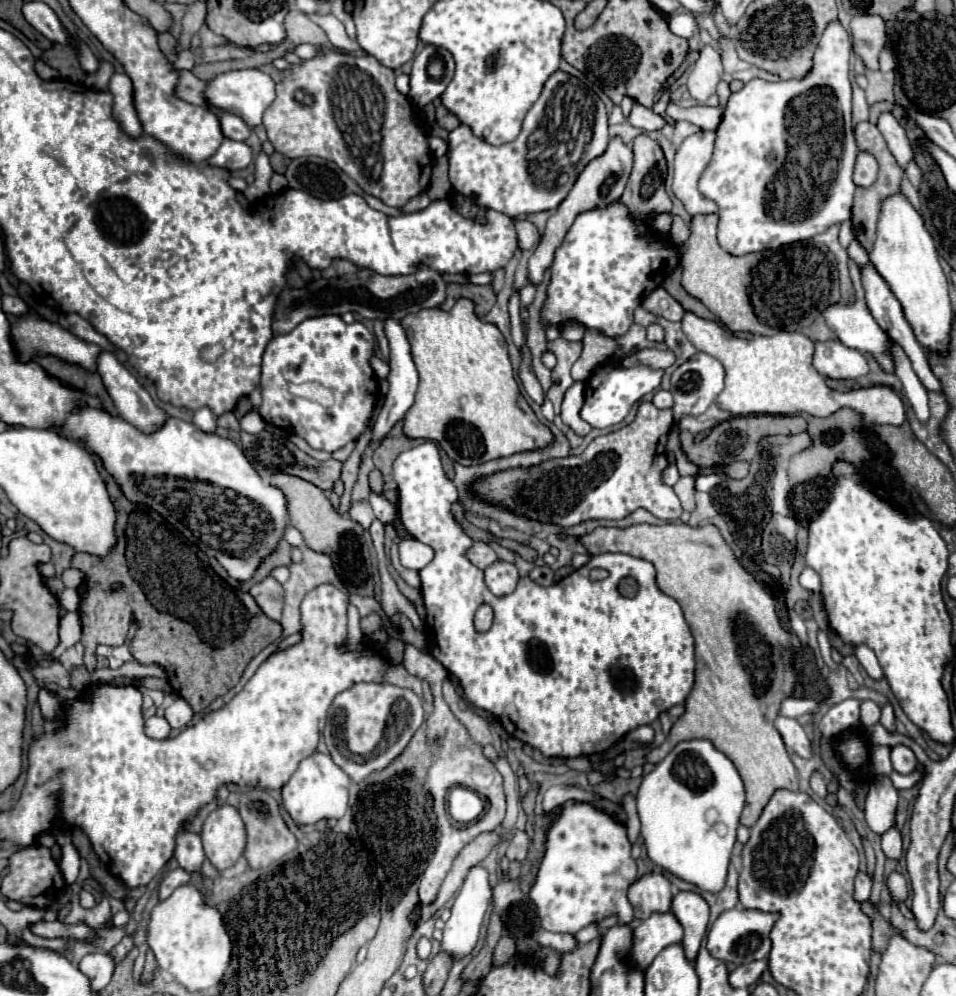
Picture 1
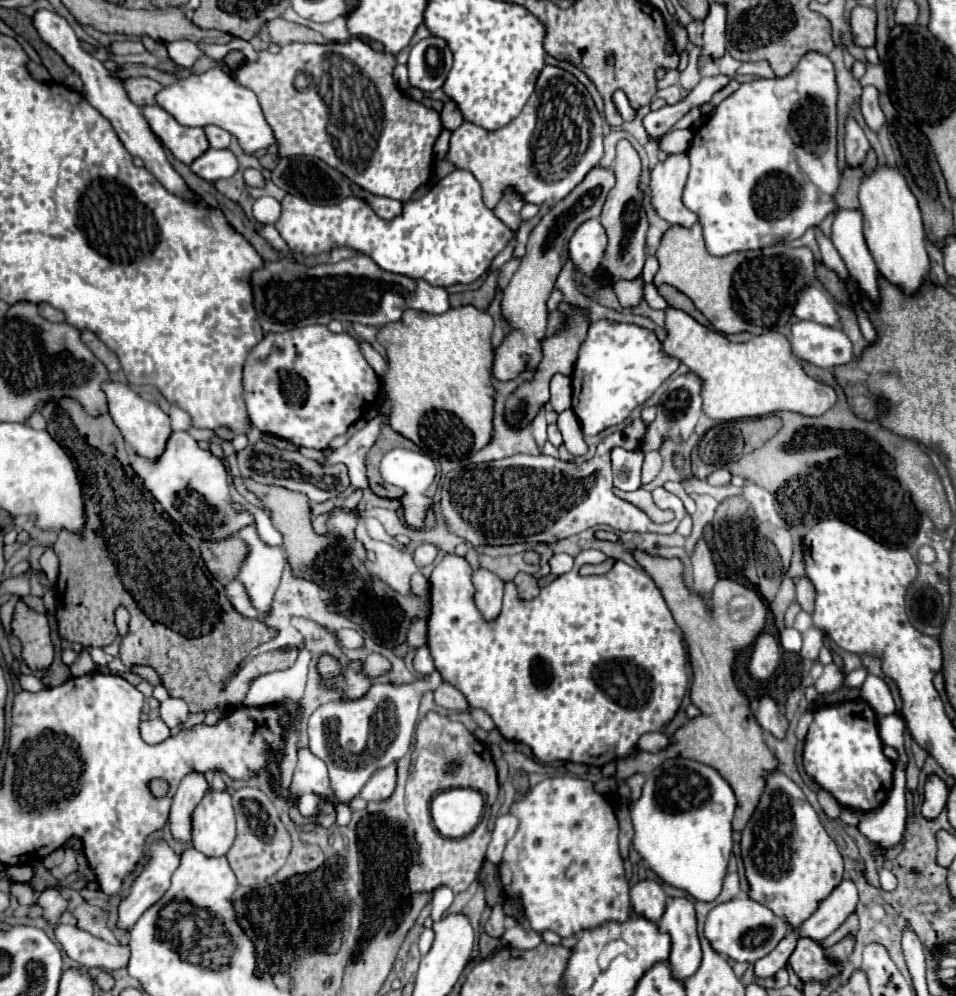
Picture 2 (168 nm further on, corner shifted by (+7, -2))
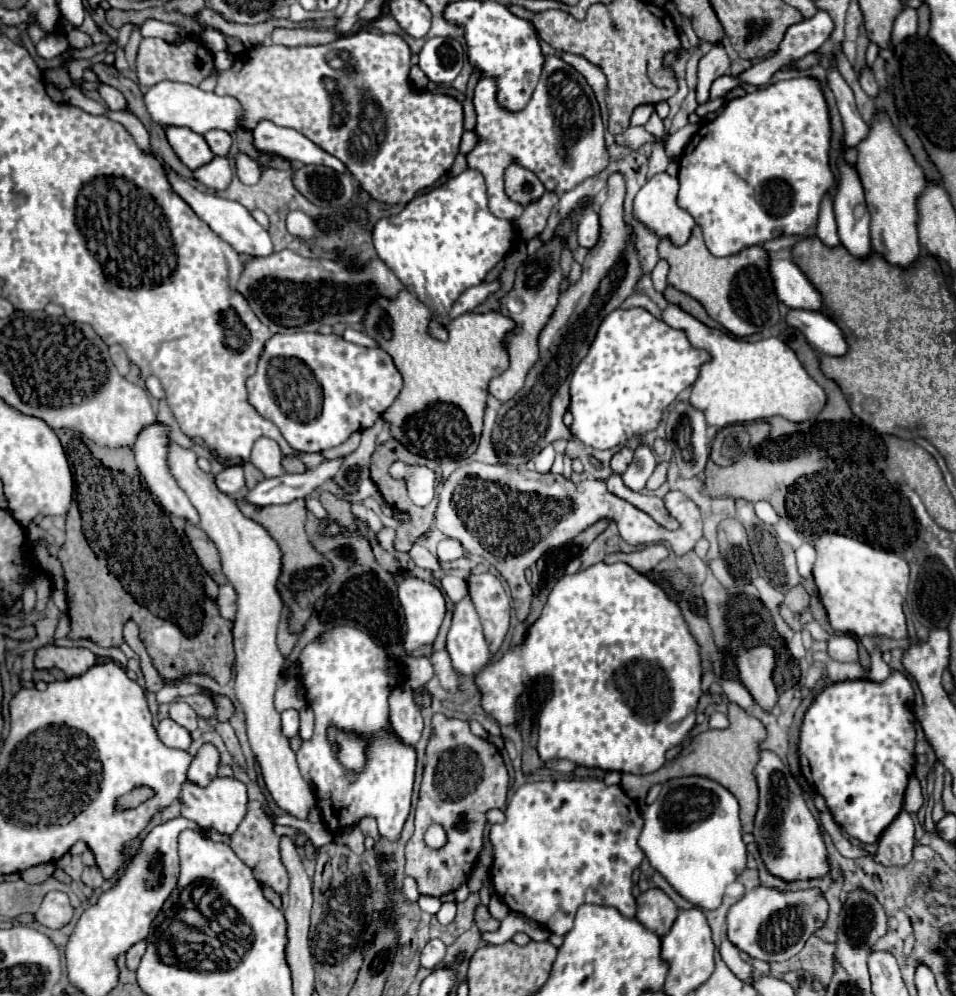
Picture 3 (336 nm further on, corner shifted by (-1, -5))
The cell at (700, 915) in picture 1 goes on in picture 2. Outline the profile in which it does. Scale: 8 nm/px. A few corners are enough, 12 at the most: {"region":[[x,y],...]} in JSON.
{"region":[[671,898],[657,926],[671,936],[669,966],[685,980],[701,964],[693,902]]}

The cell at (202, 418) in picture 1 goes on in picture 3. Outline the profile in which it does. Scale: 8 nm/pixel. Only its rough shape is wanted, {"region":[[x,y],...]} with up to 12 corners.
{"region":[[147,377],[147,391],[165,399],[165,389],[157,377]]}

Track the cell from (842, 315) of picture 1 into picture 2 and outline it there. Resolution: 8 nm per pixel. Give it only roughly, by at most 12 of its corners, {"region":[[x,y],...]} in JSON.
{"region":[[815,284],[799,290],[793,314],[837,326],[833,300]]}

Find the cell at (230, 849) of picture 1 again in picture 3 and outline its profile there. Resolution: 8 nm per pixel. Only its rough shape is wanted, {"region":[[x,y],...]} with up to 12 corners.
{"region":[[237,779],[211,785],[189,781],[181,815],[201,831],[233,835],[247,811],[247,789]]}

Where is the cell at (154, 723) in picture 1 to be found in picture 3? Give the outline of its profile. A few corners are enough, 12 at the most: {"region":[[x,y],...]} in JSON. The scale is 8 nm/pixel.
{"region":[[171,719],[157,725],[157,735],[167,747],[187,749],[191,735]]}

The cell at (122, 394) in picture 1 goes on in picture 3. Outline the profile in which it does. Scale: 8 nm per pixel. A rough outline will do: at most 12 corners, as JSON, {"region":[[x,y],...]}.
{"region":[[143,427],[133,445],[149,491],[173,515],[199,523],[175,481],[167,451],[171,427]]}

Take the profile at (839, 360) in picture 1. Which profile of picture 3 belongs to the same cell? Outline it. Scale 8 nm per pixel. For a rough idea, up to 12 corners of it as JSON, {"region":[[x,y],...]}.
{"region":[[791,309],[785,321],[821,355],[843,357],[843,331],[823,313]]}

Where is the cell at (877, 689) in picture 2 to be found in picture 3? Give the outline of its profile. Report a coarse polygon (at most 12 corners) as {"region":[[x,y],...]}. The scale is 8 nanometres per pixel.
{"region":[[879,651],[871,655],[869,681],[883,683],[891,669]]}

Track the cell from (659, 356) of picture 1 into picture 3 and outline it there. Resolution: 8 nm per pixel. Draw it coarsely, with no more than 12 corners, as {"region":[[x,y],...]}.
{"region":[[677,305],[663,321],[711,355],[689,399],[709,425],[809,421],[827,393],[773,336],[749,343]]}

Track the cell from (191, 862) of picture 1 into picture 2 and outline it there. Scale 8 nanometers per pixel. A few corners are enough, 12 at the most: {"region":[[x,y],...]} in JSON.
{"region":[[205,774],[181,780],[169,814],[171,832],[191,840],[191,814],[205,796]]}

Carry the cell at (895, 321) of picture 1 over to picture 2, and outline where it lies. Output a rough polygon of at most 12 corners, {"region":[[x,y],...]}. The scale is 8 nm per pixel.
{"region":[[835,210],[831,240],[865,296],[879,300],[861,210]]}

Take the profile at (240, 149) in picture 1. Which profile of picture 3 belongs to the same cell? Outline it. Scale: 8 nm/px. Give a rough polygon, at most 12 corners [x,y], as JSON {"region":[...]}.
{"region":[[213,157],[193,175],[209,189],[231,183],[233,167],[227,157]]}

